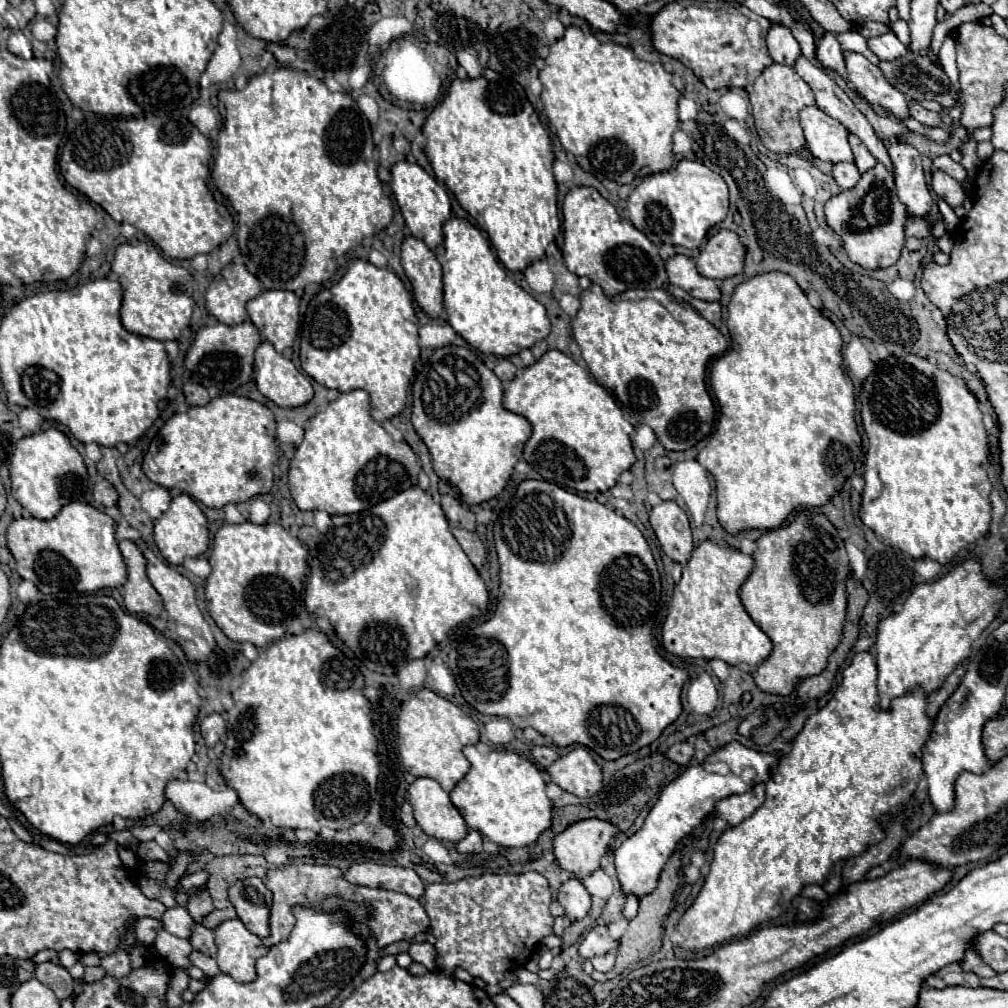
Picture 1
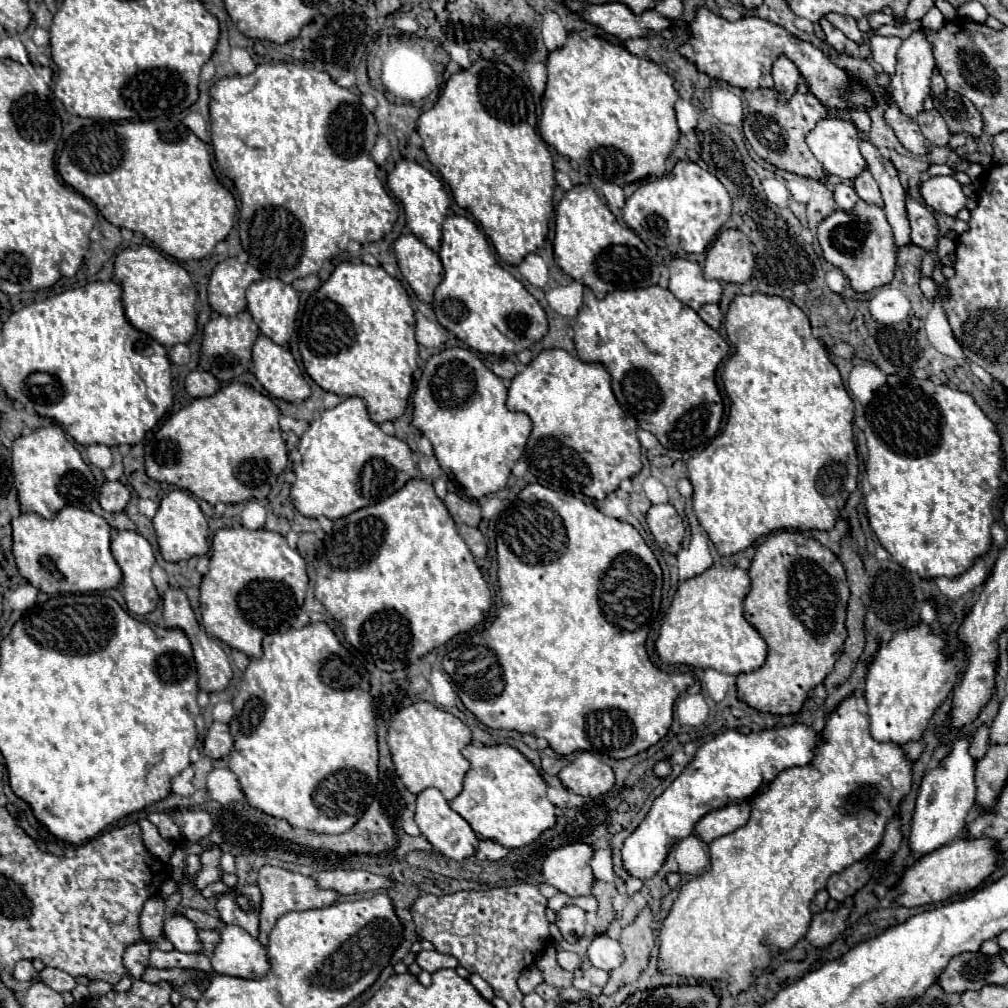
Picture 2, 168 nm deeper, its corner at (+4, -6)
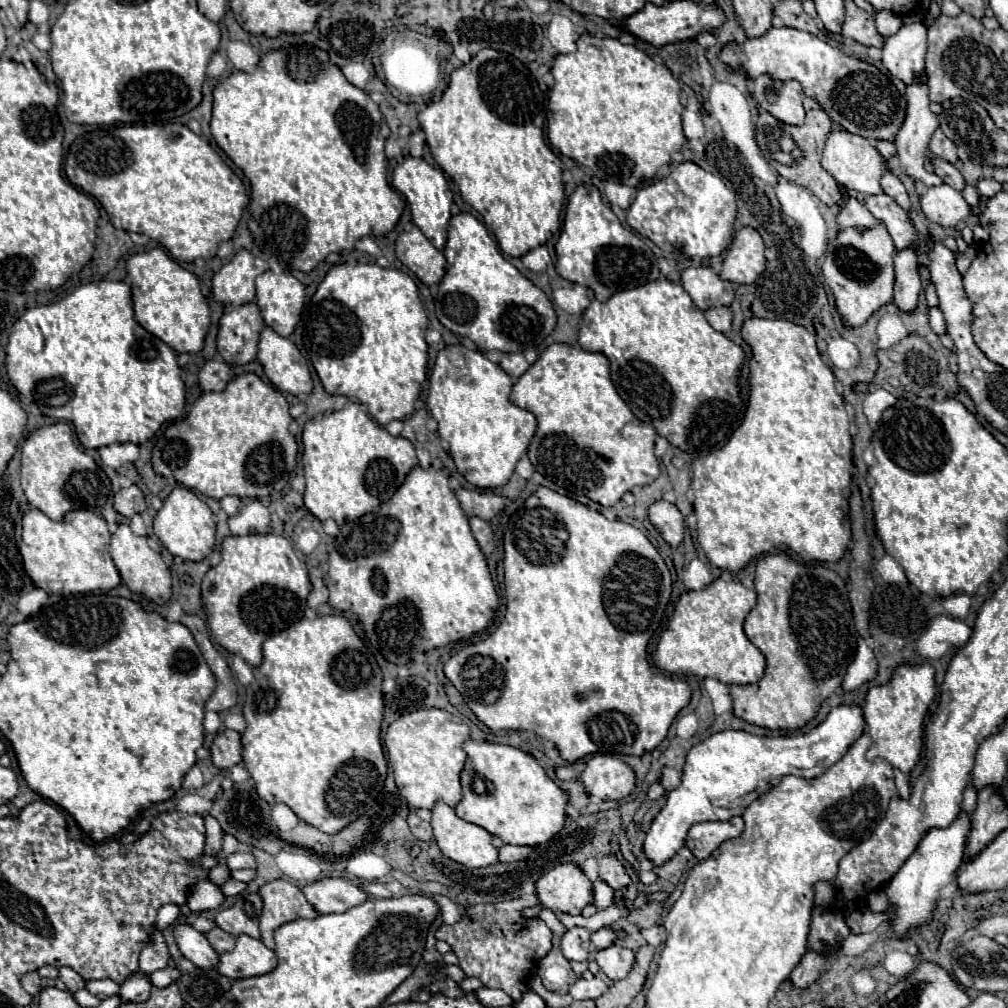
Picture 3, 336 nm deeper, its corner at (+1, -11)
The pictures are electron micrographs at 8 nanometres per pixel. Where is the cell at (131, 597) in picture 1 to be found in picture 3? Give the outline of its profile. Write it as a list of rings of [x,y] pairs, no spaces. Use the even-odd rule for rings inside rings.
[[[120,523],[116,533],[110,539],[110,557],[116,565],[116,569],[120,571],[122,581],[134,591],[134,593],[142,593],[146,595],[150,601],[164,605],[170,595],[172,595],[172,575],[168,565],[162,561],[160,553],[156,553],[150,545],[148,539],[142,535],[134,535],[130,531],[130,527],[126,523]]]

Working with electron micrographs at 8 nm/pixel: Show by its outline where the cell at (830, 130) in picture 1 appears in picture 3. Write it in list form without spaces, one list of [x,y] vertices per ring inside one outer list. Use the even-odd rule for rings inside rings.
[[[844,129],[832,131],[828,135],[828,141],[826,141],[826,147],[824,147],[822,165],[846,189],[852,189],[852,191],[858,191],[858,193],[864,193],[864,195],[882,193],[880,177],[884,173],[884,159],[880,155],[880,151],[868,139],[864,139],[860,135],[852,135],[848,131],[844,131]]]

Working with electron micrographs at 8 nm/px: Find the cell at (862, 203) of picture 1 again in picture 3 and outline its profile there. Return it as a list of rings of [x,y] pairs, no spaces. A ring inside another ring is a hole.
[[[882,223],[872,229],[844,229],[828,243],[822,271],[832,289],[838,315],[846,327],[864,325],[872,313],[890,303],[894,289],[894,253],[894,243]]]

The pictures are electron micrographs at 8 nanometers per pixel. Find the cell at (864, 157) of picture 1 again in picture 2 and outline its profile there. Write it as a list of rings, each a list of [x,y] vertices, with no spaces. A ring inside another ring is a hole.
[[[863,170],[863,172],[853,180],[853,188],[855,188],[855,192],[859,194],[859,198],[863,198],[865,202],[883,206],[879,186],[877,186],[877,182],[875,182],[875,178],[871,176],[869,170]]]

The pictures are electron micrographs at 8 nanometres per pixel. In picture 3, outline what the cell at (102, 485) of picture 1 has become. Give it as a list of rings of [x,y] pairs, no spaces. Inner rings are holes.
[[[130,485],[128,489],[120,489],[114,495],[114,509],[128,519],[136,513],[142,513],[146,509],[146,501],[144,501],[142,491],[136,485]],[[140,499],[142,499],[142,507],[140,507]]]

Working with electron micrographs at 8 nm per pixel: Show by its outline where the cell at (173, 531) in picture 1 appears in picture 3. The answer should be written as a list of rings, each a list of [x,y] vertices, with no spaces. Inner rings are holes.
[[[174,487],[166,497],[162,509],[154,517],[154,533],[172,555],[190,561],[202,561],[214,549],[216,523],[210,507],[202,499],[198,499],[194,491],[186,487]]]

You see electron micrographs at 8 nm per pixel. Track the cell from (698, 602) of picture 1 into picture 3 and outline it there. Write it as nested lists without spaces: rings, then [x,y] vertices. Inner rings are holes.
[[[716,579],[702,591],[688,591],[680,597],[674,615],[668,623],[668,629],[662,633],[656,649],[656,665],[668,673],[684,673],[684,675],[696,675],[696,677],[712,677],[726,685],[752,685],[758,683],[764,675],[764,655],[758,647],[750,643],[746,637],[742,625],[744,617],[750,613],[750,609],[756,605],[756,591],[744,587],[740,581],[722,581]]]

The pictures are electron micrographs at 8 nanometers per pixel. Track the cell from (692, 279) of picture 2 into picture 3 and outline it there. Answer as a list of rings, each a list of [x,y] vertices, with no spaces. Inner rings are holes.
[[[690,267],[682,273],[682,287],[692,297],[698,309],[730,305],[734,299],[734,287],[730,281],[720,279],[710,267]]]

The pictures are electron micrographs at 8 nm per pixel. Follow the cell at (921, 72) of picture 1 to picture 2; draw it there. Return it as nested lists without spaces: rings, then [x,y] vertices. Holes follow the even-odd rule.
[[[945,90],[933,98],[933,106],[945,118],[951,132],[967,132],[977,138],[983,136],[981,134],[981,128],[983,128],[981,114],[961,94],[953,90]]]

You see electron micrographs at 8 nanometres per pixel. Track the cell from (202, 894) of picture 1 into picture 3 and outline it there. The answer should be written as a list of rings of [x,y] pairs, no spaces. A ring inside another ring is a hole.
[[[228,879],[222,887],[222,893],[226,895],[226,897],[236,897],[236,895],[240,895],[240,893],[244,893],[246,891],[246,883],[242,883],[242,881],[236,881],[236,879]]]

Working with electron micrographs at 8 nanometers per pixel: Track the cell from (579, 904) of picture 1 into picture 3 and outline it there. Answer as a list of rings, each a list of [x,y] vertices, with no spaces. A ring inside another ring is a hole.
[[[574,927],[566,931],[560,947],[562,947],[562,955],[568,961],[586,961],[590,953],[590,933],[582,927]]]

